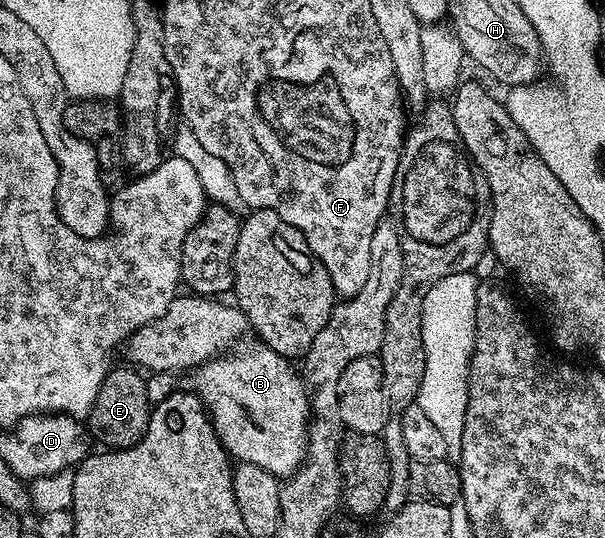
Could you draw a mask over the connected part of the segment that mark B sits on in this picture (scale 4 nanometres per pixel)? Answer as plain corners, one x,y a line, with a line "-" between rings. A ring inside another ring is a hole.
264,343
256,345
256,348
247,348
244,352
235,350
200,364
193,372
194,391
207,407
215,435
236,461
261,466
261,470
269,470
269,474
286,478
307,459
311,402
296,365
294,368
288,357
277,355

